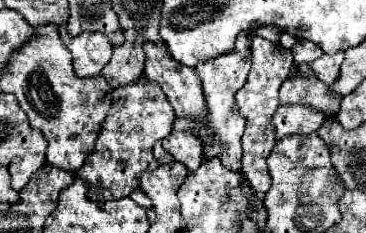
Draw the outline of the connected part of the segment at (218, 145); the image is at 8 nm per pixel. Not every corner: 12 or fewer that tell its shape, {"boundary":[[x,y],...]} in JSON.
{"boundary":[[248,36],[196,66],[214,140],[204,160],[240,172],[246,118],[234,94],[250,72]]}

